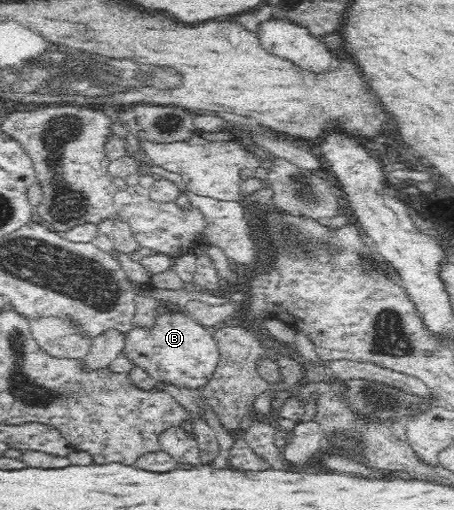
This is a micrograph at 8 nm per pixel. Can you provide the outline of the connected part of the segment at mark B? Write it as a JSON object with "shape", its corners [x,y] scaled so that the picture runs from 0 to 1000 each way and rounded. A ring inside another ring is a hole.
{"shape":[[[401,612],[350,616],[333,645],[297,643],[275,655],[275,698],[315,722],[333,739],[434,769],[460,753],[471,733],[485,688],[463,645]]]}

